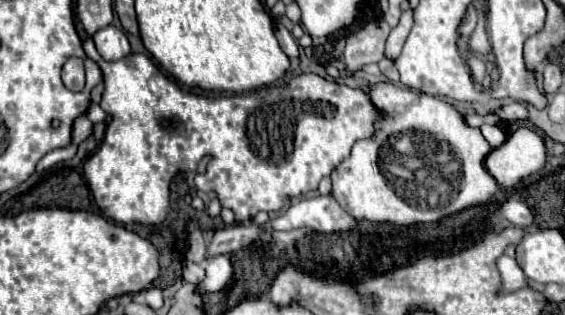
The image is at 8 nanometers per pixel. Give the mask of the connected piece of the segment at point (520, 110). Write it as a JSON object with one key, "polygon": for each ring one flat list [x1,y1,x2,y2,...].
{"polygon":[[511,103,511,105,501,107,497,113,505,121,519,121,519,119,527,119,529,117,529,107,525,103]]}

